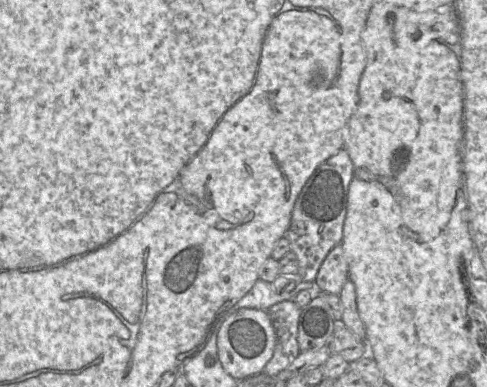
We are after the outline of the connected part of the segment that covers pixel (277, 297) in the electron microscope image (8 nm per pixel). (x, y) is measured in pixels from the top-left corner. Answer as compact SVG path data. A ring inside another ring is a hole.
M258 279L252 289L231 307L232 313L242 308L267 311L272 305L282 301L290 300L295 302L296 295L302 290L317 291L315 281L301 281L295 286L292 292L278 293L275 291L272 283Z

